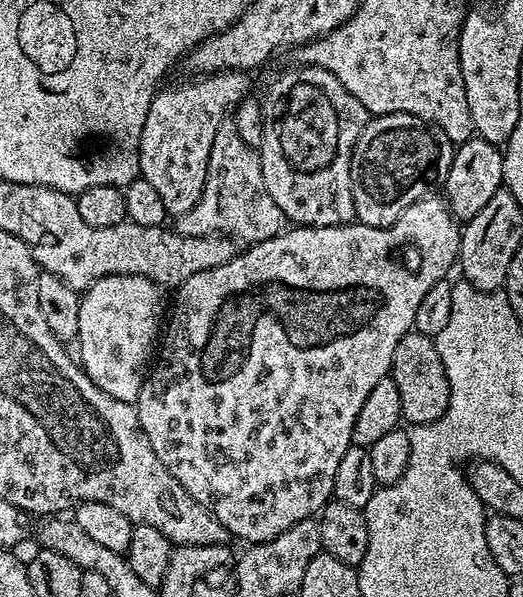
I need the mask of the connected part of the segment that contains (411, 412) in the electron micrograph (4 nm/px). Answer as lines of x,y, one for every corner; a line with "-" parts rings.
414,329
406,331
401,341
397,341
397,349
393,349
389,378
397,385
397,393
401,393
401,413
403,419
409,421
408,424
432,423
441,417
441,413
445,413
449,403
449,381
445,377
445,365
441,365
441,353
437,353
437,345
432,336
422,335

